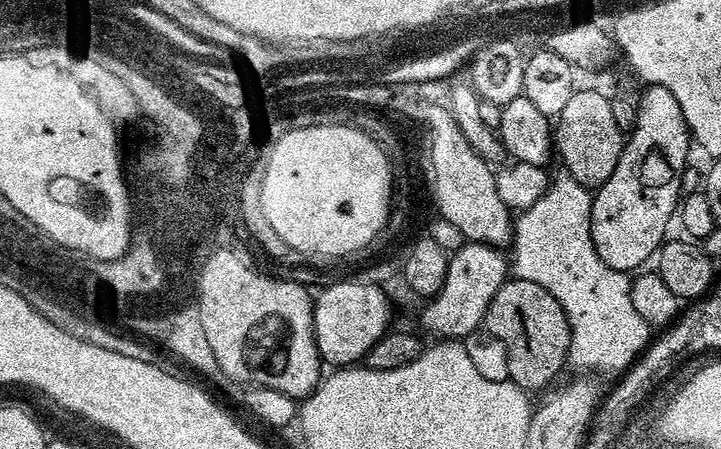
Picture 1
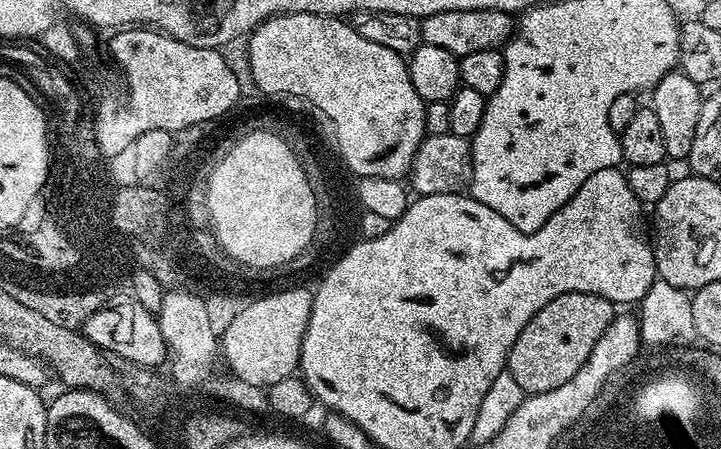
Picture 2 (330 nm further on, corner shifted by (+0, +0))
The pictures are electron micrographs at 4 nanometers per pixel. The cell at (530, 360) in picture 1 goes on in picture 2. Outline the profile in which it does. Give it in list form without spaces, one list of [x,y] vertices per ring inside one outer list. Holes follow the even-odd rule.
[[[585,292],[558,294],[558,298],[546,302],[546,306],[542,306],[542,310],[538,310],[538,314],[534,314],[534,318],[526,322],[522,334],[518,334],[518,342],[514,342],[510,350],[506,371],[513,376],[514,381],[518,382],[525,394],[537,396],[546,394],[546,390],[558,390],[558,386],[570,382],[570,378],[574,378],[574,374],[582,370],[594,346],[598,346],[598,340],[602,338],[602,334],[606,334],[606,330],[617,315],[617,309],[612,301],[598,294]]]

